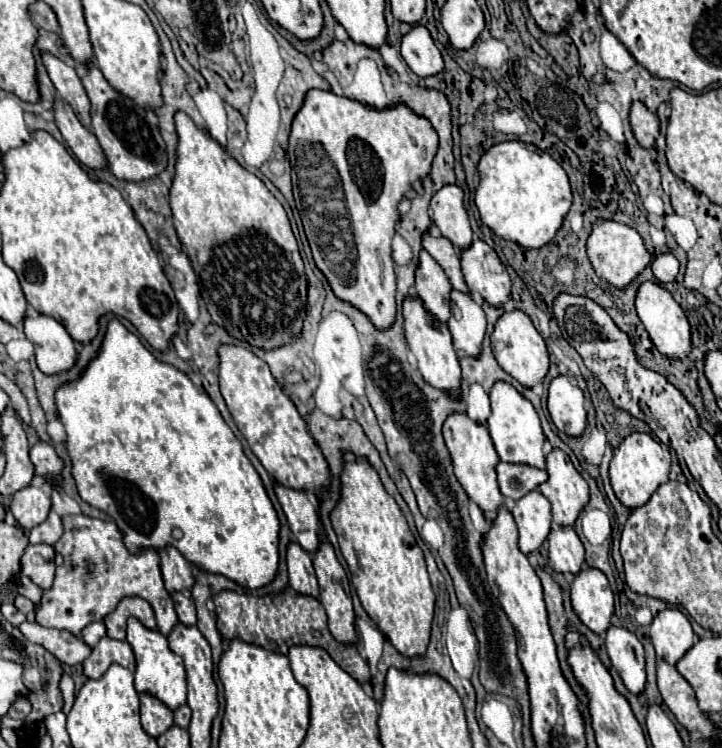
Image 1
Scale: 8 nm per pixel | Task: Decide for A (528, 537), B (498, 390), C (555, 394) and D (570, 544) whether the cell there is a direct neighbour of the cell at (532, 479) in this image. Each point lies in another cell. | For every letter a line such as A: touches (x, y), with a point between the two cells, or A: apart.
A: touches (524, 495)
B: touches (523, 464)
C: apart
D: apart

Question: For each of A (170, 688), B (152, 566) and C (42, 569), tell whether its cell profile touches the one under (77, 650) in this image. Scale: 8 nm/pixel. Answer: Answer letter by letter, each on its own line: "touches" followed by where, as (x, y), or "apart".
A: apart
B: touches (59, 628)
C: apart

